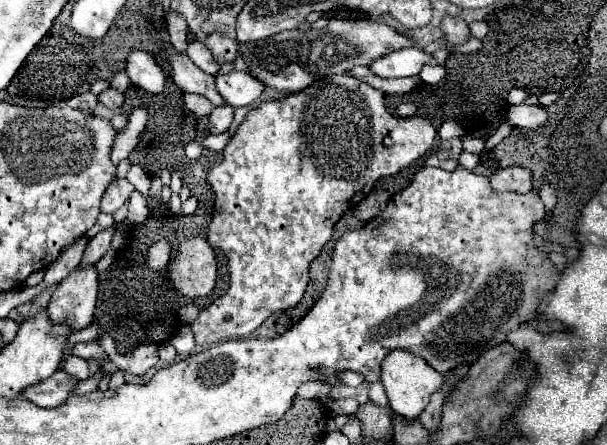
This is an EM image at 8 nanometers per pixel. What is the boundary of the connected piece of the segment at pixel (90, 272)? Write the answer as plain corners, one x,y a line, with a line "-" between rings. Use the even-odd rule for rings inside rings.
95,266
77,268
51,294
45,308
51,324
65,324
71,332
85,330
95,312
97,272

